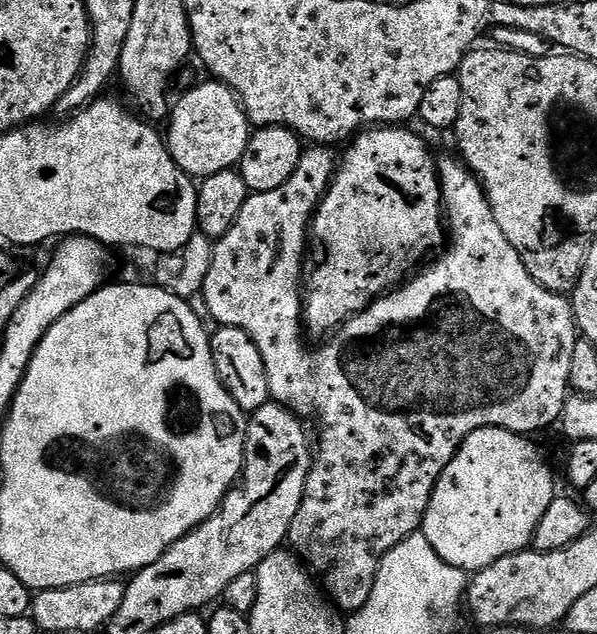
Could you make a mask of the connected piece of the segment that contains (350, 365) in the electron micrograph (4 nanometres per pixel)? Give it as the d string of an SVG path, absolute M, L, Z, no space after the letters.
M308 147L303 150L298 159L298 167L294 167L294 175L290 175L290 179L286 179L286 183L282 187L274 187L274 191L262 191L261 193L254 193L248 196L246 203L242 203L242 211L238 211L238 219L234 223L234 227L230 227L230 231L226 236L219 238L212 247L212 262L210 263L209 274L206 275L205 285L202 290L202 298L204 297L204 305L208 308L208 313L217 322L217 326L223 327L225 325L233 325L242 331L246 331L246 335L250 335L250 339L254 339L255 345L258 347L258 352L262 355L262 363L266 363L266 375L270 383L270 398L275 404L285 406L295 411L301 418L309 419L308 417L316 417L316 421L320 424L320 441L315 442L314 456L312 459L312 470L306 479L306 491L302 503L298 507L298 515L294 515L294 523L290 523L290 531L288 532L287 544L290 546L291 552L299 557L301 562L314 574L315 580L322 586L323 592L326 594L329 601L337 610L343 611L345 614L351 615L357 609L362 608L366 603L366 599L370 599L370 591L374 591L374 579L378 575L378 567L382 563L382 559L394 547L398 547L398 543L402 543L402 539L406 539L411 533L421 532L424 524L424 516L430 507L430 499L434 487L438 483L438 479L442 475L442 471L446 471L446 467L450 463L450 459L454 459L454 455L460 450L460 445L465 441L471 433L479 429L505 429L511 433L519 433L521 435L536 435L539 429L544 429L547 425L556 425L559 422L560 414L564 411L564 402L570 396L568 387L568 380L570 379L570 359L574 355L574 343L578 340L578 330L576 328L576 317L572 313L572 302L563 293L555 293L546 287L539 285L537 281L530 275L530 271L524 265L524 260L518 255L518 251L514 251L514 247L506 239L506 235L502 235L502 227L498 227L498 223L494 223L494 211L490 207L488 197L484 193L484 186L481 185L480 180L476 178L475 173L464 164L459 156L440 157L438 161L438 172L440 174L440 191L442 194L442 204L446 214L446 229L450 234L450 240L447 242L446 248L439 254L440 258L429 267L425 273L417 272L411 279L405 280L399 287L387 292L382 297L376 298L367 309L363 309L361 313L351 317L345 321L339 329L335 330L327 338L328 341L321 347L317 353L312 353L310 346L304 342L306 338L306 326L302 320L302 277L300 281L300 272L304 269L304 252L310 246L310 226L312 224L312 217L316 213L317 207L320 205L320 200L324 197L324 192L328 189L328 185L332 182L332 176L336 174L336 167L338 164L337 154L332 154L333 150L328 147Z

